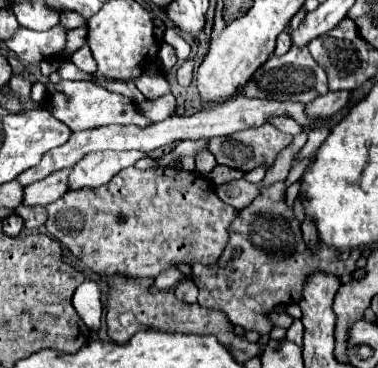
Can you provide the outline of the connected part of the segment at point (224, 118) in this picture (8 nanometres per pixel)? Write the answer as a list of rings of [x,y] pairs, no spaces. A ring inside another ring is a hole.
[[[237,95],[231,97],[229,101],[211,105],[191,117],[187,115],[173,115],[161,123],[155,123],[147,129],[137,129],[133,125],[105,125],[105,127],[97,127],[97,129],[89,129],[89,131],[75,131],[71,133],[69,141],[61,147],[51,149],[51,153],[45,153],[43,159],[39,161],[39,165],[23,171],[17,181],[25,187],[31,185],[35,181],[45,179],[47,175],[51,175],[53,171],[65,169],[65,167],[73,167],[81,157],[85,157],[91,151],[105,151],[105,149],[113,149],[113,151],[129,151],[129,149],[137,149],[137,151],[145,151],[151,153],[157,147],[165,147],[165,145],[173,145],[177,141],[185,141],[185,139],[211,139],[211,137],[225,137],[249,127],[261,127],[263,123],[267,123],[271,117],[289,117],[293,121],[297,121],[301,127],[313,127],[317,121],[311,121],[311,117],[307,117],[305,113],[305,105],[303,103],[291,103],[291,101],[271,101],[271,99],[251,99],[245,95]]]

